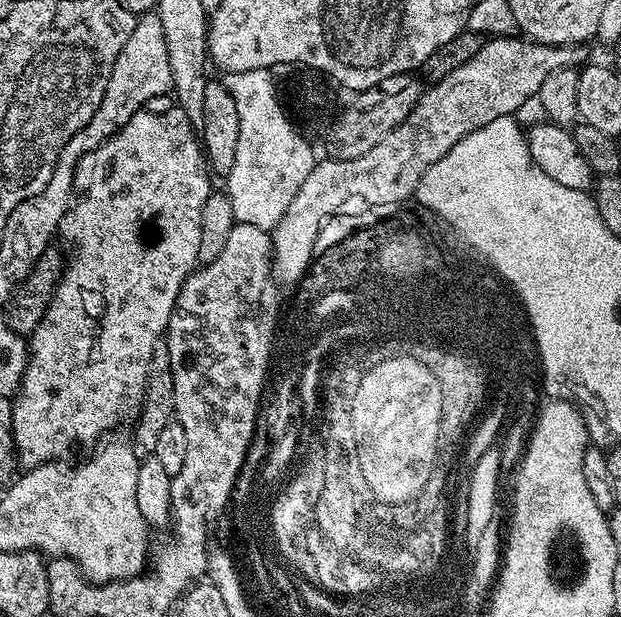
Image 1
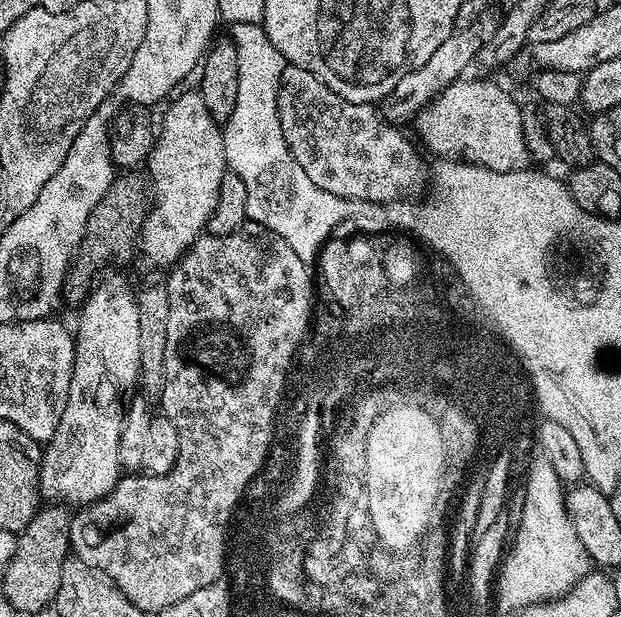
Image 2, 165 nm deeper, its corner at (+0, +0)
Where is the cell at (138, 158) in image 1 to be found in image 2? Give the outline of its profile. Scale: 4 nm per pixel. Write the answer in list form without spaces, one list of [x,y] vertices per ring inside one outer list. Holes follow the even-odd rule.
[[[200,91],[182,93],[167,105],[164,121],[158,124],[156,145],[147,153],[148,172],[150,181],[150,207],[148,217],[144,220],[144,229],[140,232],[139,251],[152,264],[167,269],[188,251],[193,242],[207,229],[210,214],[214,214],[214,206],[218,202],[218,186],[222,186],[222,178],[228,167],[226,150],[224,149],[224,133],[221,125],[206,108]]]

